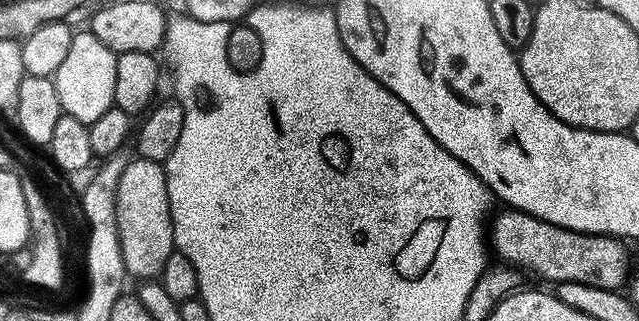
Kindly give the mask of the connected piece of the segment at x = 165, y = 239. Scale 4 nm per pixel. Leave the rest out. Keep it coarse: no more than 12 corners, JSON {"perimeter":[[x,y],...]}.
{"perimeter":[[139,157],[119,178],[125,272],[159,276],[175,250],[164,166]]}

